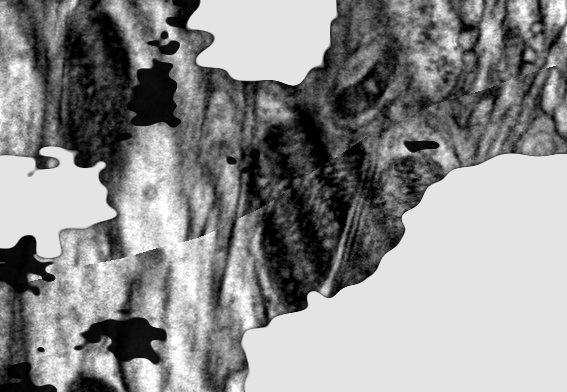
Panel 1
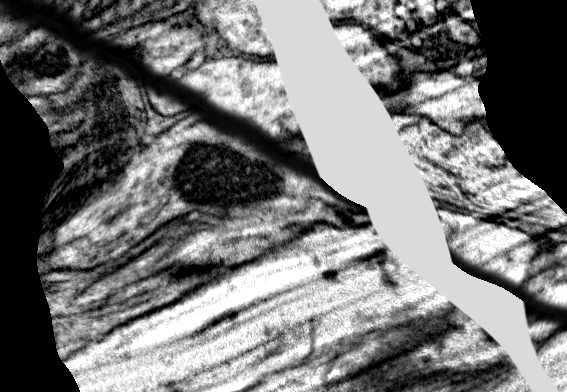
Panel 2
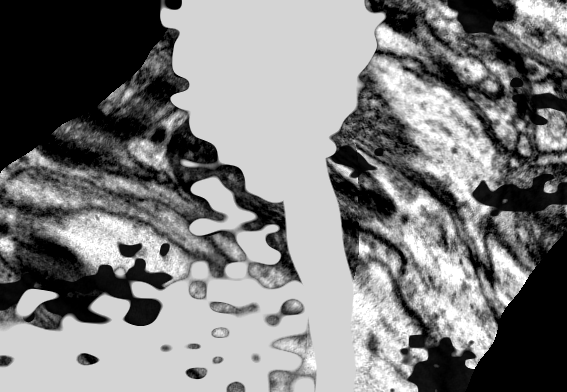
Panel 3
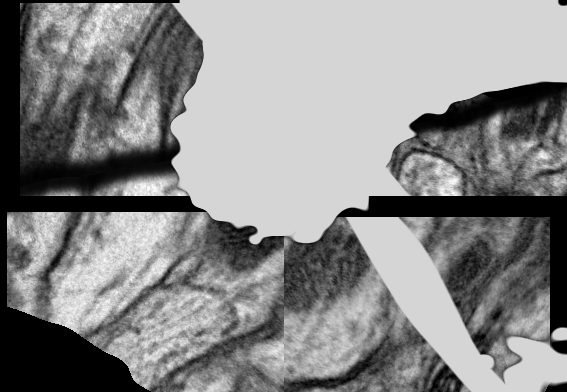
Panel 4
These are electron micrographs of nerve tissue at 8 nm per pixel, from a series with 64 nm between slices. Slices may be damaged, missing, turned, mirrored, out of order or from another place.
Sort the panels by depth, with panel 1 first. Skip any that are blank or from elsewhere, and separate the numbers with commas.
1, 3, 4, 2

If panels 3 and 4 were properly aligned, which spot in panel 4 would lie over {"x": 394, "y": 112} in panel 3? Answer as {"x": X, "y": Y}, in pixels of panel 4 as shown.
{"x": 319, "y": 312}

